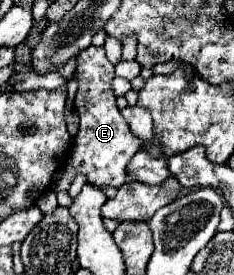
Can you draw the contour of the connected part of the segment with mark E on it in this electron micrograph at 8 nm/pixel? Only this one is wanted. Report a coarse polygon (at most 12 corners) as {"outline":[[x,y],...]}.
{"outline":[[102,48],[76,56],[80,132],[68,164],[122,186],[142,148],[110,88]]}

